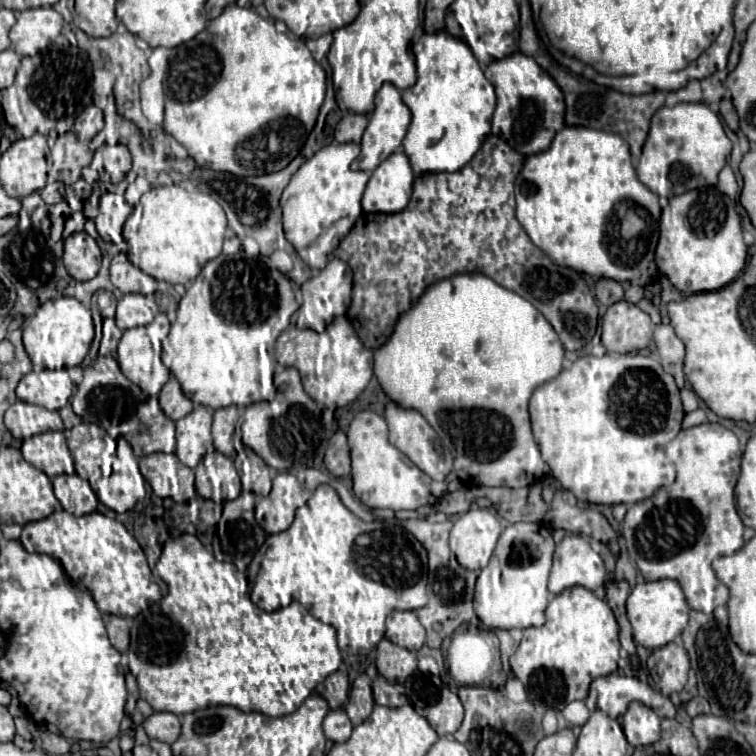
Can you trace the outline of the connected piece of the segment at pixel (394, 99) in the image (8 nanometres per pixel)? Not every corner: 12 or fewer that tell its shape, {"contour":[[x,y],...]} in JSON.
{"contour":[[383,83],[353,167],[373,171],[401,147],[411,113]]}

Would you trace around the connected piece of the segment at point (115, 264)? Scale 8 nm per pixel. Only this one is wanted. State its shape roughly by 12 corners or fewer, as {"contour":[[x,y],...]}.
{"contour":[[125,253],[111,261],[111,283],[123,293],[151,297],[157,281],[131,265]]}

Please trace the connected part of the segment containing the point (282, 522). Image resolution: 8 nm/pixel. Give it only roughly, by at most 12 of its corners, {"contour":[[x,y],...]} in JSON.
{"contour":[[279,473],[273,489],[255,505],[267,534],[293,523],[303,487],[291,473]]}

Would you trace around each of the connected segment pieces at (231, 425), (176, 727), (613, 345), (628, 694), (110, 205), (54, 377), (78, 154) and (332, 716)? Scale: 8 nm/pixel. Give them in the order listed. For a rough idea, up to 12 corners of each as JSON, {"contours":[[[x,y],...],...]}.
{"contours":[[[235,405],[213,413],[215,451],[236,456],[242,423]],[[153,713],[143,721],[151,739],[173,745],[181,735],[181,719]],[[637,305],[607,309],[601,343],[609,353],[651,345],[653,323]],[[607,675],[591,689],[603,689],[603,709],[619,717],[631,701],[651,705],[661,719],[675,717],[669,697],[637,677]],[[103,193],[95,217],[101,239],[123,245],[121,229],[133,207]],[[65,369],[27,373],[17,397],[45,409],[67,405],[75,383]],[[73,133],[65,143],[61,181],[75,183],[81,169],[93,159],[93,151]],[[333,709],[323,721],[327,740],[349,739],[353,725],[343,709]]]}

